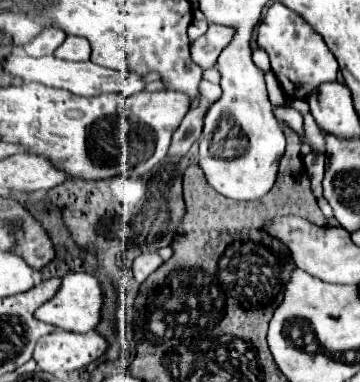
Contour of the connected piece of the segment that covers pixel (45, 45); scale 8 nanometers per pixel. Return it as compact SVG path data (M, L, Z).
M46 28L42 34L38 34L30 44L24 46L28 56L48 56L54 54L54 50L64 42L66 34L60 28Z

